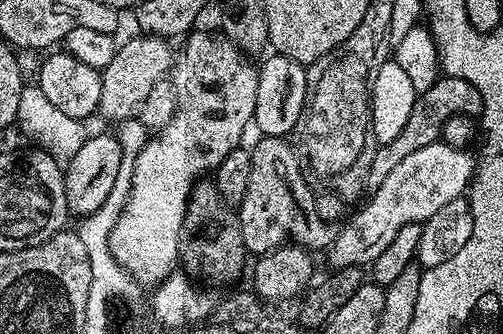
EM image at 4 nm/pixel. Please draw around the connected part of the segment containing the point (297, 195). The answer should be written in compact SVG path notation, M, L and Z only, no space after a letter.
M261 137L258 142L251 149L251 179L247 179L247 195L239 206L246 250L260 255L290 243L310 251L328 250L337 237L338 226L319 219L315 212L315 193L309 190L310 182L301 172L297 150L283 137Z

